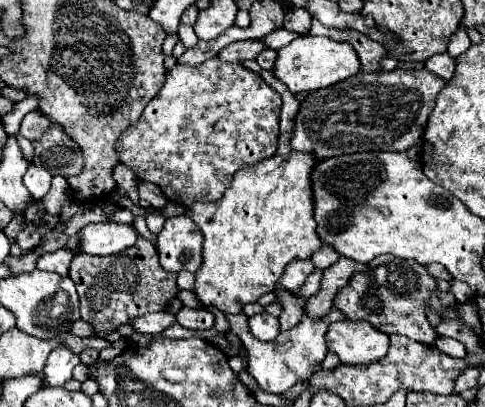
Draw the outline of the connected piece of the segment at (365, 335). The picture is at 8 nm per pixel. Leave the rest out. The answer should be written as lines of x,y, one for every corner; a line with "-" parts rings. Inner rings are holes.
365,320
335,322
327,330
327,348
329,348
329,352
335,352
343,364
349,364
349,366
353,366
353,364
373,364
373,362
379,362
387,356
389,334
379,332
377,328
373,328

